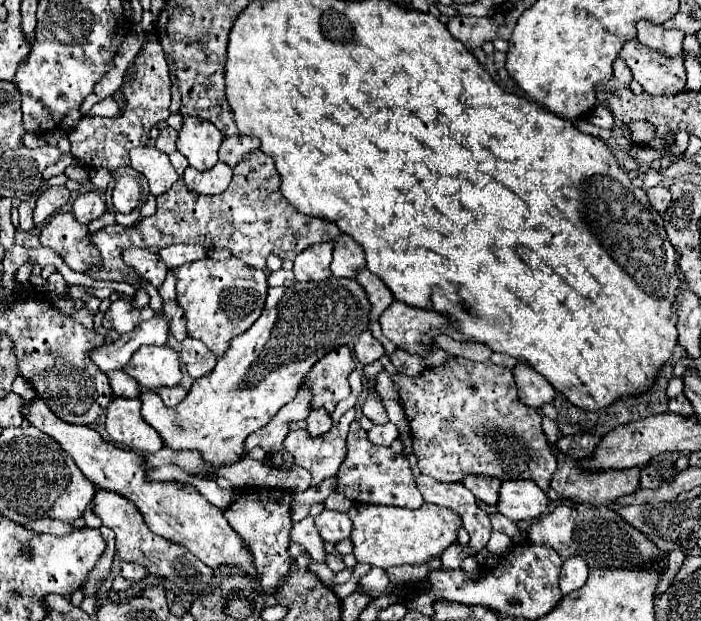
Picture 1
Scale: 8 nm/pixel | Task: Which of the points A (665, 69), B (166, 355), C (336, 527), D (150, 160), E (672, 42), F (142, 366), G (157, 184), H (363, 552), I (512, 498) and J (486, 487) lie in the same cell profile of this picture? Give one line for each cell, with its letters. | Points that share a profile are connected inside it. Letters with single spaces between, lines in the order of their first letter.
A
B F
C
D G
E
H
I
J

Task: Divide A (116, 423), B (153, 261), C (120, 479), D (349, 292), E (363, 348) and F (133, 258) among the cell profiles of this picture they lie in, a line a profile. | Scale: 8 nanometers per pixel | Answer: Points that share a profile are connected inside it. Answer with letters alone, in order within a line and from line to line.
A
B F
C
D
E

